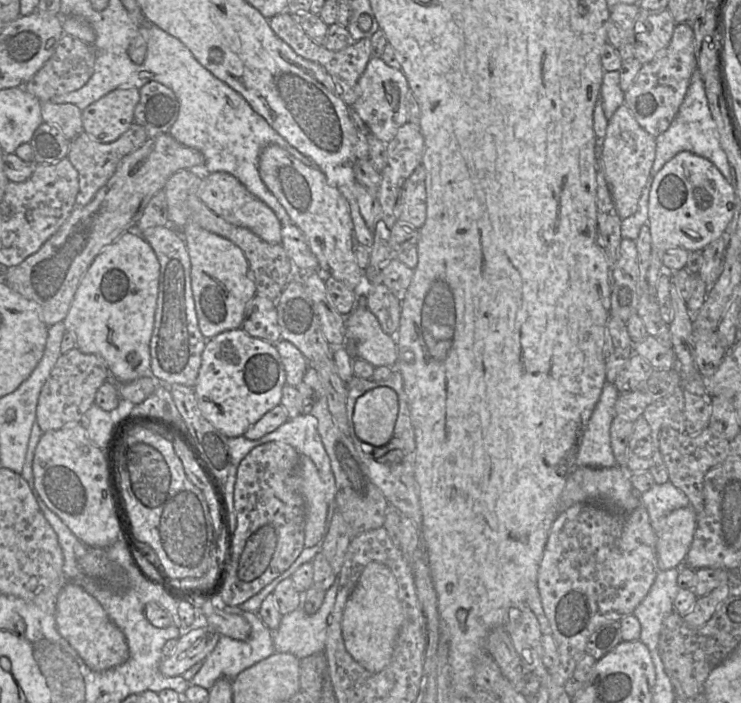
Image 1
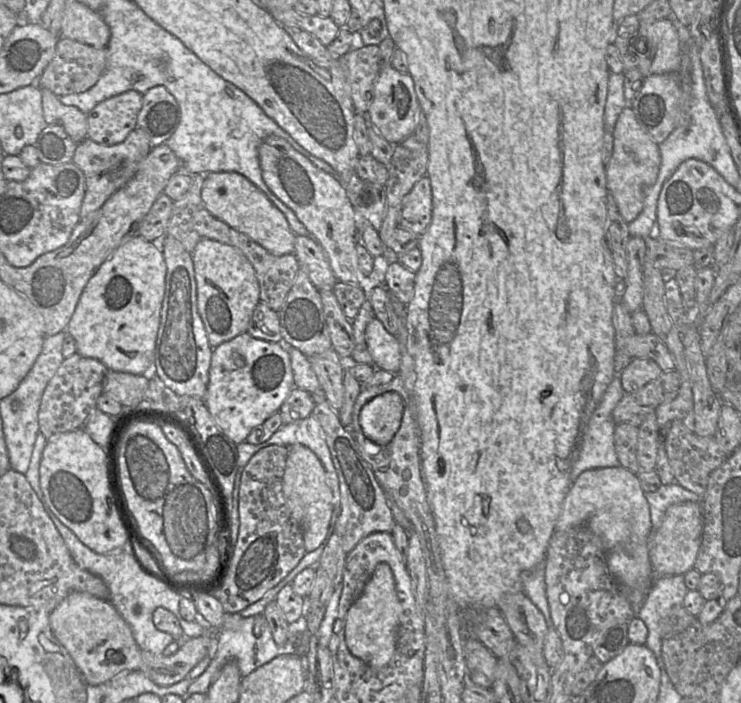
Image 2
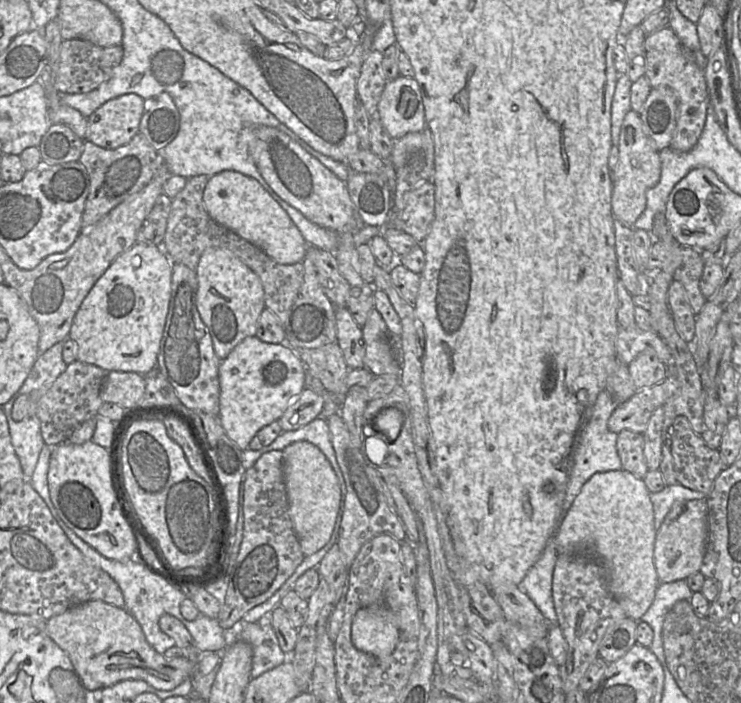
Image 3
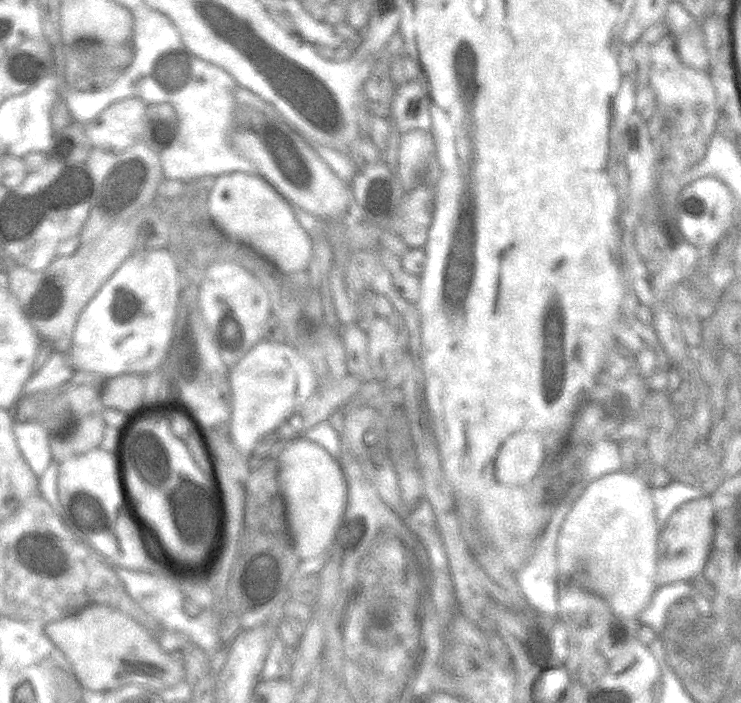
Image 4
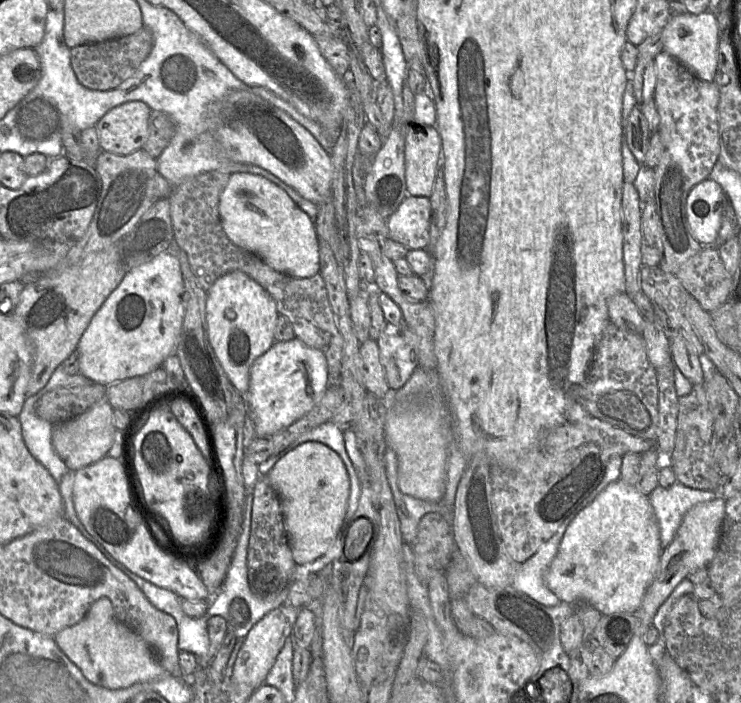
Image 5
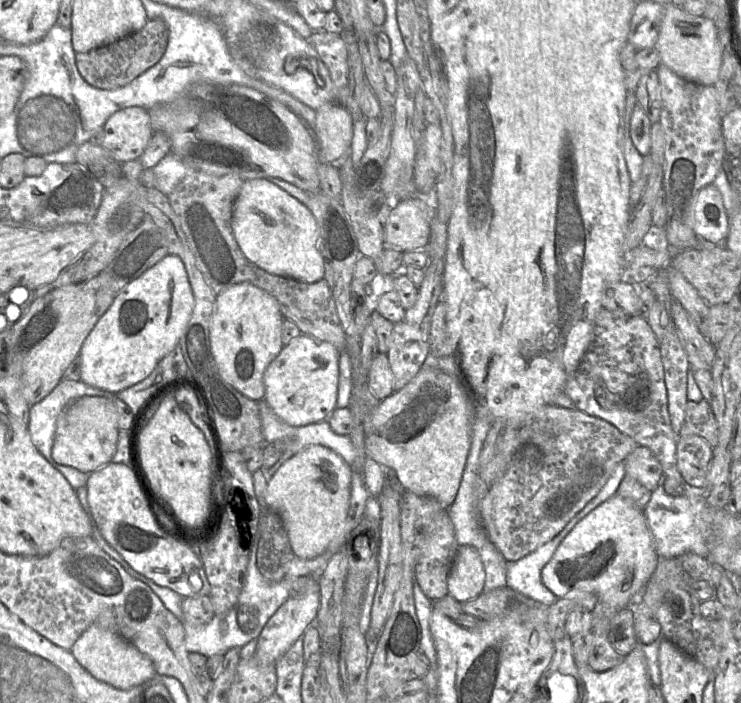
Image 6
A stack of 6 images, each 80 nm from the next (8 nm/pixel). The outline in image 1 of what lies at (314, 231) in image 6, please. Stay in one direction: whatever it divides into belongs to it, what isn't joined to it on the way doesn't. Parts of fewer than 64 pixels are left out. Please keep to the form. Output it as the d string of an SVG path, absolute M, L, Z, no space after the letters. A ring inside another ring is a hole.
M226 172L204 174L200 185L199 198L215 214L229 223L249 229L269 244L281 243L282 223L263 201L251 194L233 175Z

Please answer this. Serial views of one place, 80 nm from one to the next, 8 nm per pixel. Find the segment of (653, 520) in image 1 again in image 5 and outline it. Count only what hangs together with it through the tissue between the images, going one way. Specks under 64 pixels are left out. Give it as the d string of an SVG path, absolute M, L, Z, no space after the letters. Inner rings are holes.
M679 482L668 488L655 487L649 501L657 519L662 548L673 541L683 517L693 506L717 497L720 496L716 491L693 489Z

